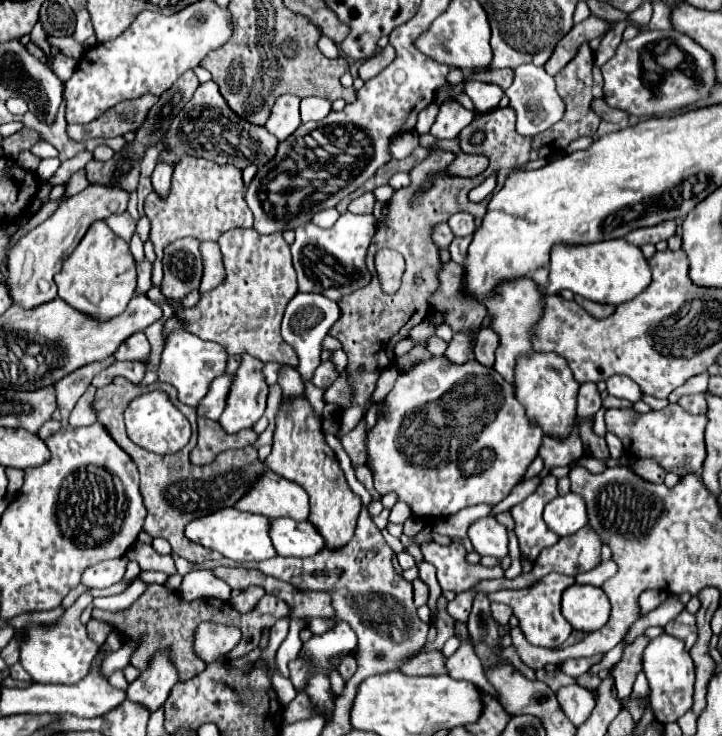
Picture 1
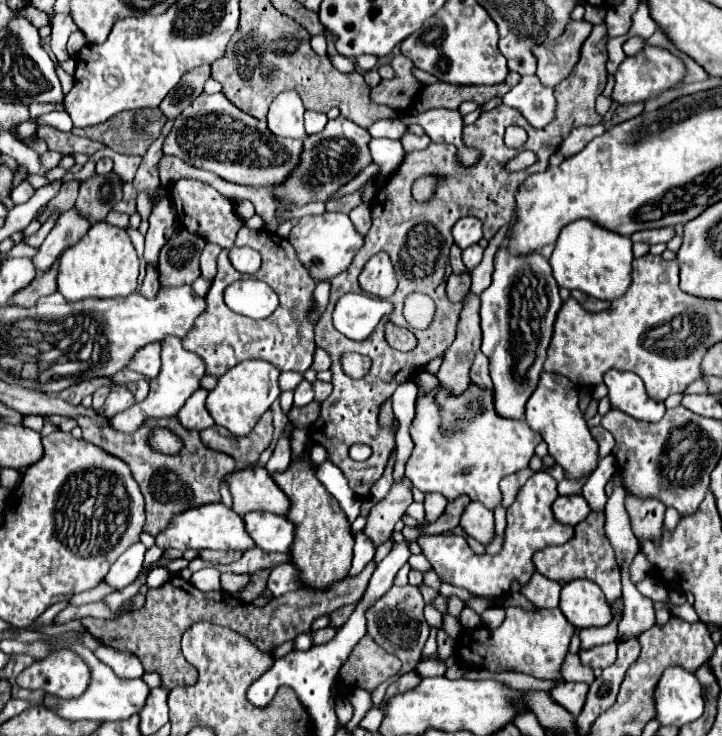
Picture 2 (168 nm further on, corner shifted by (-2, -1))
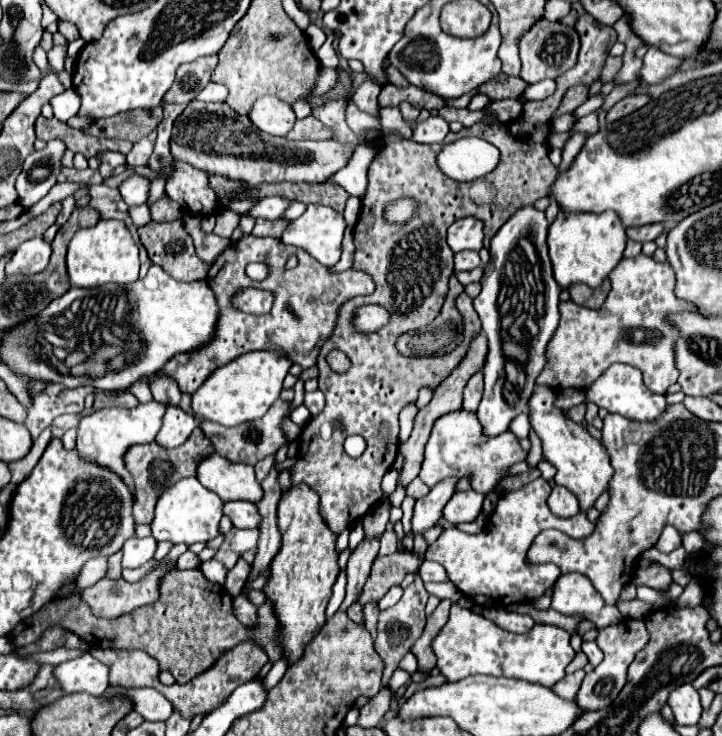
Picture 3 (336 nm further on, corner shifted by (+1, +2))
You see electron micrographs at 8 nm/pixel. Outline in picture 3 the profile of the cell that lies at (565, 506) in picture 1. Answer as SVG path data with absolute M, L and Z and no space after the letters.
M556 485L548 497L548 507L558 517L572 517L580 513L580 505L576 501L576 495L560 485Z

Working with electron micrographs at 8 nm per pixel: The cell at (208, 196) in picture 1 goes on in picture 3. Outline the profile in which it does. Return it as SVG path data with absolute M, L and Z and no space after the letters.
M176 161L176 171L166 181L166 195L182 209L196 215L210 215L220 211L218 197L208 187L208 173L180 161Z

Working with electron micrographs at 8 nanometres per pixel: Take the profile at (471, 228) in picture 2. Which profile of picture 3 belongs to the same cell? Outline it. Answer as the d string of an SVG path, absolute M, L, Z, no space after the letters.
M462 217L448 227L448 245L454 253L464 249L480 251L482 237L482 221L476 217Z

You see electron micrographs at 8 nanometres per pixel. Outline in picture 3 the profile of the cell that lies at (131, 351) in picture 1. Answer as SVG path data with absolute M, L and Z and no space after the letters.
M160 373L148 375L148 385L156 401L168 403L168 405L178 405L180 403L180 389L176 389L176 381L172 377L164 377Z

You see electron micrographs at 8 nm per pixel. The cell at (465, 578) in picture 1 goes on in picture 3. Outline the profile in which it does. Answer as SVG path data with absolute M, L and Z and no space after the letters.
M538 477L518 491L500 495L500 501L490 517L490 529L478 535L468 535L456 527L448 527L428 547L426 559L440 563L446 569L450 581L458 587L458 591L462 591L462 595L470 597L482 607L506 607L544 595L544 591L550 589L560 577L560 569L552 563L526 564L526 551L534 537L544 529L558 529L574 539L582 539L594 529L592 521L588 521L584 513L570 519L560 519L552 515L546 505L550 491L550 483L544 477Z

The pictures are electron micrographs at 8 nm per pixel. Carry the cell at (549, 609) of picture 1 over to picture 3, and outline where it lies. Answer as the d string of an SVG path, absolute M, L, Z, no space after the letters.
M456 603L450 609L448 623L432 641L432 647L438 657L438 669L446 675L448 681L458 681L476 673L488 673L496 677L520 677L524 681L552 687L566 675L564 669L574 659L570 633L562 627L534 625L528 633L516 635L500 629L496 623L482 615L458 607Z

